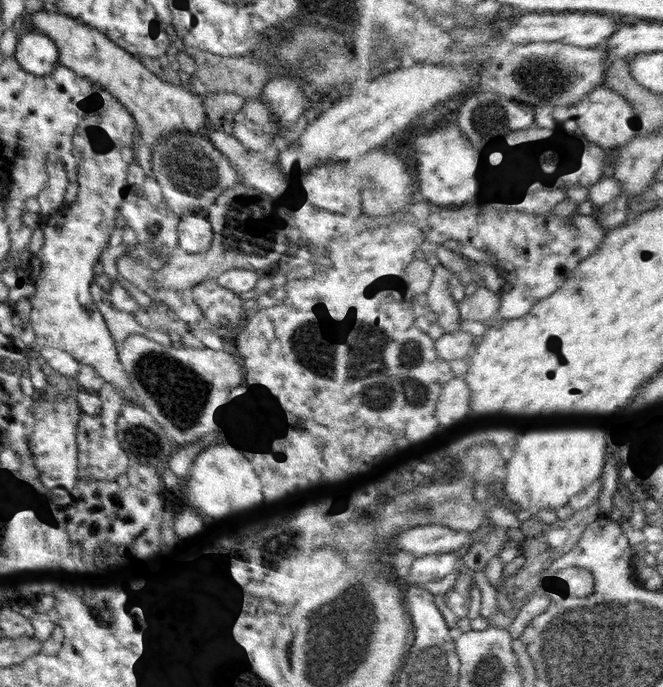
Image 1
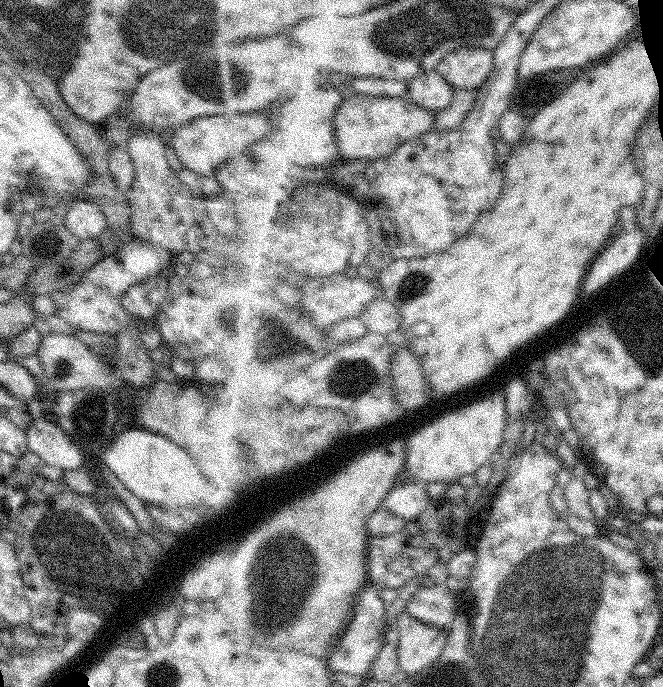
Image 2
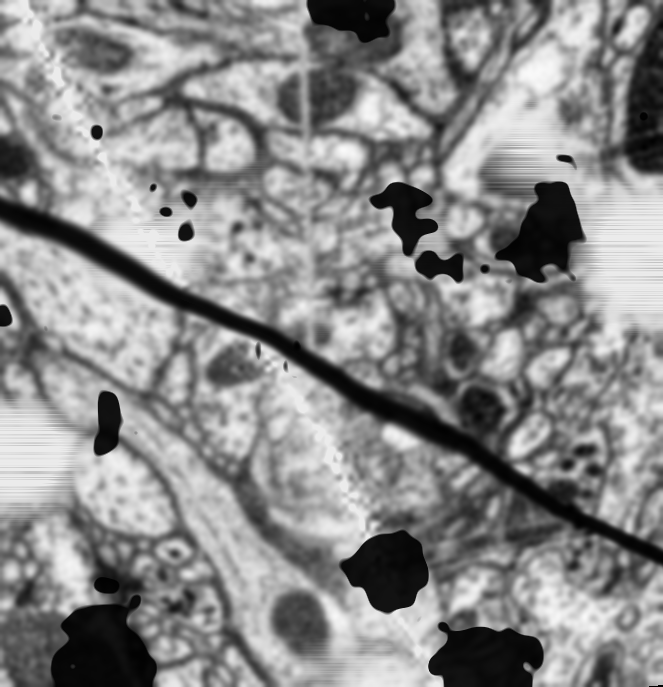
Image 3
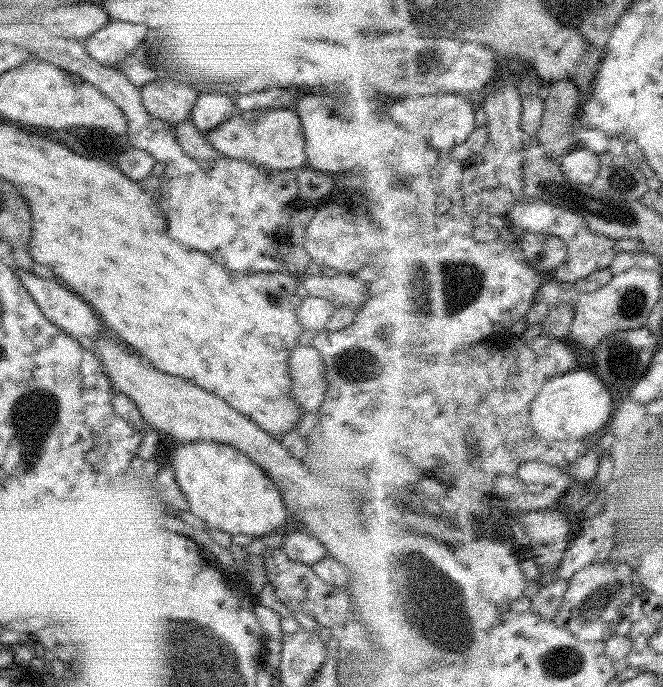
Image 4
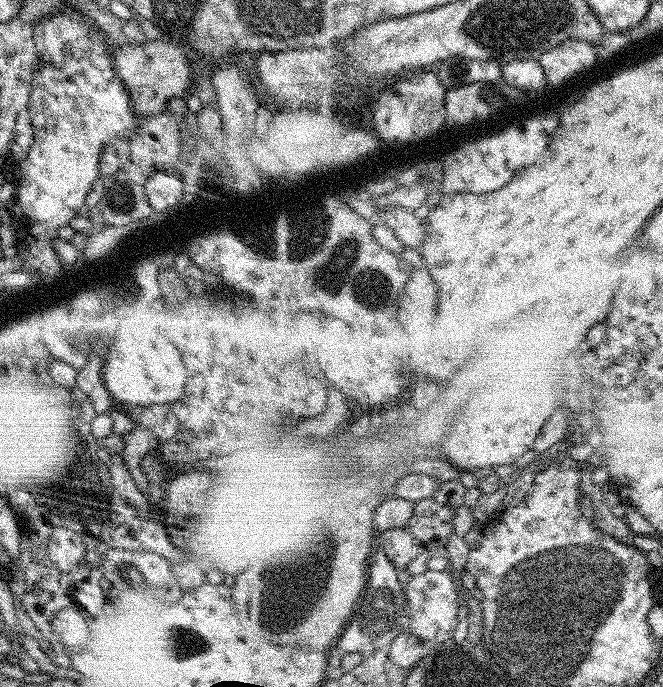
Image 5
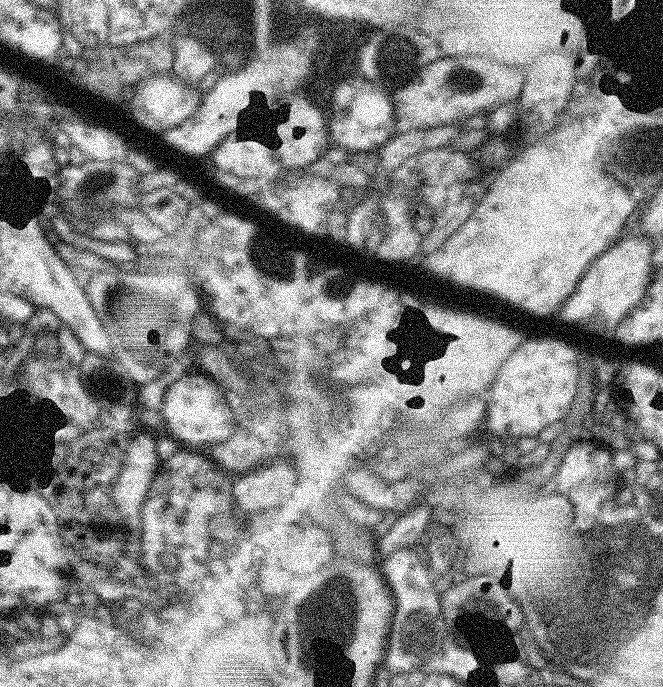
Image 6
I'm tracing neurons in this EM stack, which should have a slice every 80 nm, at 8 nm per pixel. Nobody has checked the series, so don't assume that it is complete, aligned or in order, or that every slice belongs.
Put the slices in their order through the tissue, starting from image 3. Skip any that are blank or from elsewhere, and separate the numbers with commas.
3, 2, 4, 5, 1, 6

